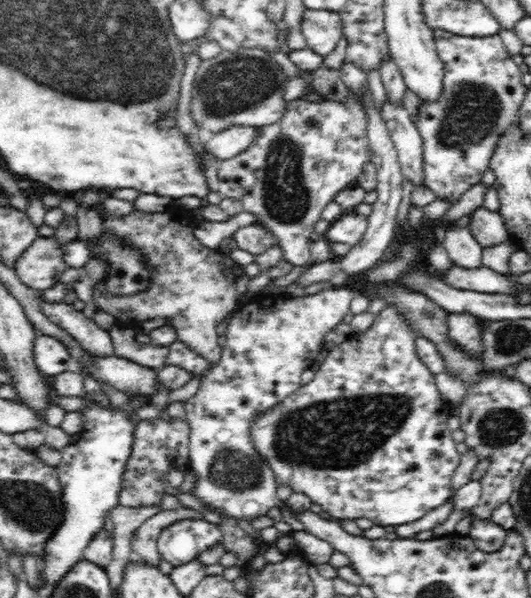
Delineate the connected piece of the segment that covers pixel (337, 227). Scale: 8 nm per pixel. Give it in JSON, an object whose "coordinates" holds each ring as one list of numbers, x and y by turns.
{"coordinates":[[344,209,342,214,330,222,329,229,324,233,330,243,357,245,366,232,370,214,362,214,362,210]]}

